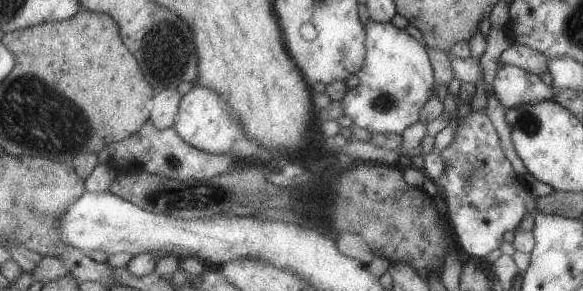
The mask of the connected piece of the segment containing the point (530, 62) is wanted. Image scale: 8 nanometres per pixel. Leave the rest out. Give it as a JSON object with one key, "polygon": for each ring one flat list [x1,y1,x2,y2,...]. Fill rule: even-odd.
{"polygon":[[512,43,505,52,501,53,500,61,504,65,513,65,537,76,549,72,548,56,529,46,521,46,517,43]]}

